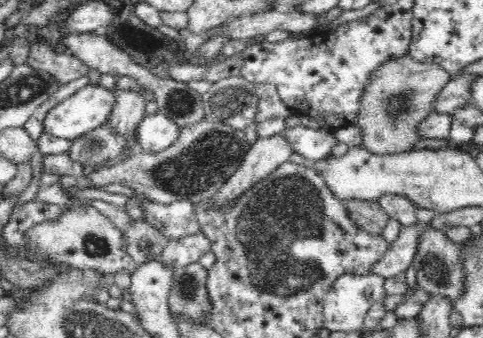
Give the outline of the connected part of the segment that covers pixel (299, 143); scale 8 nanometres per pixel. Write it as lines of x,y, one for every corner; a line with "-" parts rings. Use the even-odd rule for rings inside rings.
302,125
287,126
283,133
290,143
291,150
304,156
310,163
330,157
339,142
334,131
321,128
310,129

